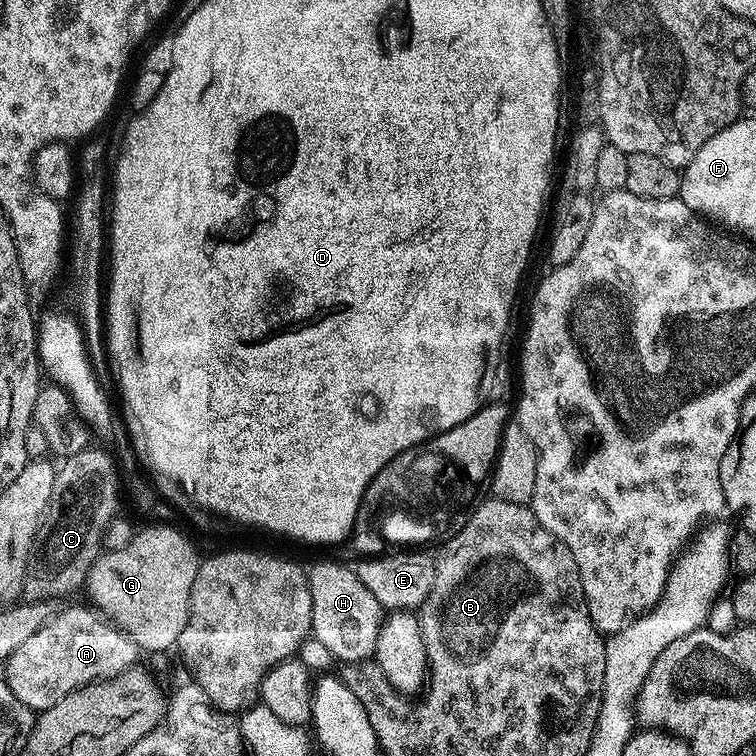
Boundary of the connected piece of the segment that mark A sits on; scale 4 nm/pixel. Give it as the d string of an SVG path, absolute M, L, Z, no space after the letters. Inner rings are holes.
M95 607L68 608L61 611L38 634L22 642L18 650L6 661L6 679L10 690L26 706L39 714L66 694L77 692L90 684L113 680L137 663L138 649L135 641Z

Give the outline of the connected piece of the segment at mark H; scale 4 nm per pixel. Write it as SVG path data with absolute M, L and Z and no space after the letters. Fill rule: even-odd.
M324 560L313 568L307 569L308 585L310 586L310 598L312 599L312 630L311 635L316 637L329 653L340 662L351 662L354 660L367 660L376 651L378 642L378 630L385 618L385 609L380 607L378 598L362 586L358 574L351 567L344 564L335 564L332 560Z

